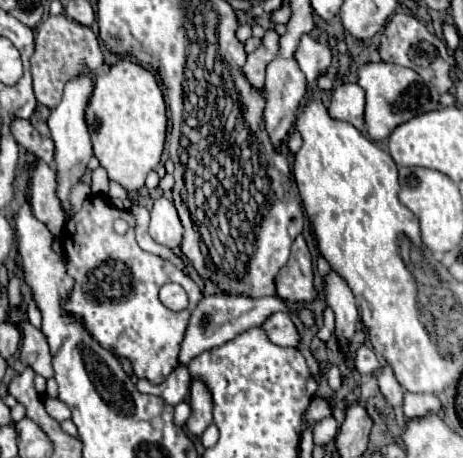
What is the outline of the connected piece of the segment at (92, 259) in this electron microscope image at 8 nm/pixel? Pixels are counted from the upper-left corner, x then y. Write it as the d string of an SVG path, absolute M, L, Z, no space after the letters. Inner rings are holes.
M90 195L82 209L72 217L72 221L68 221L64 225L62 231L62 247L66 251L66 265L68 265L68 273L76 279L74 291L66 301L66 309L72 311L74 315L78 315L82 319L82 323L86 325L86 329L92 333L92 337L106 349L110 349L112 353L116 353L118 357L128 357L132 361L134 373L140 379L148 379L152 383L162 383L174 367L178 367L178 353L180 353L180 343L184 339L186 327L188 327L188 319L192 309L196 309L198 301L204 297L202 289L178 267L174 267L170 261L152 255L144 249L138 247L136 237L134 237L134 213L132 211L124 211L124 209L116 209L106 195ZM118 217L126 217L126 221L130 223L130 229L126 235L118 235L114 231L114 221ZM164 283L178 283L184 287L184 291L188 293L190 299L190 307L186 307L180 313L170 311L168 307L162 305L162 301L158 299L158 289Z

